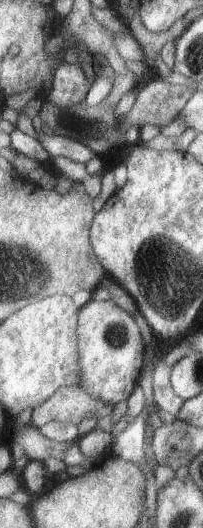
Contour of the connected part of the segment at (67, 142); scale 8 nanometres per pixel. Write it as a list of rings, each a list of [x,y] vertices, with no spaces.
[[[40,133],[40,141],[51,153],[52,158],[66,156],[78,163],[87,165],[96,154],[89,145],[68,136],[49,136]]]

